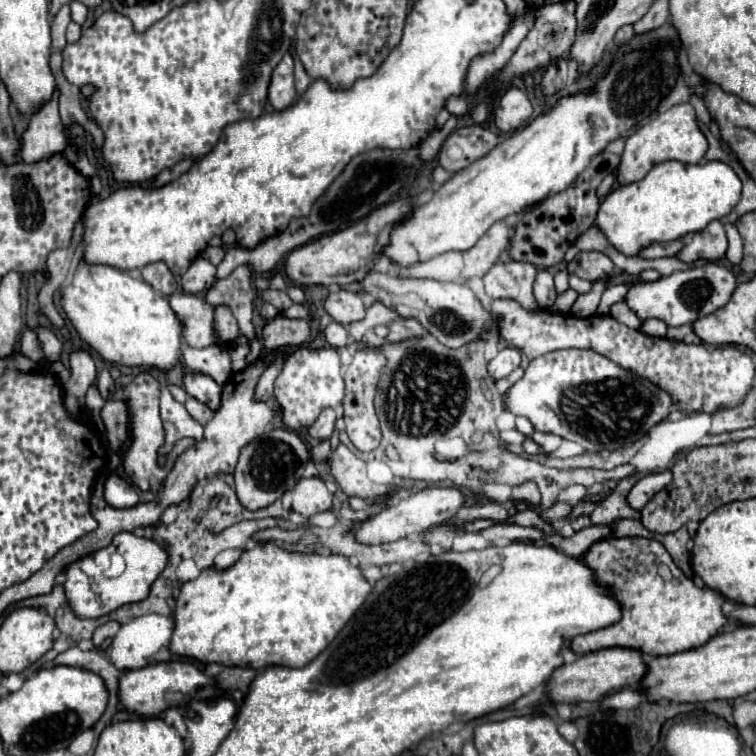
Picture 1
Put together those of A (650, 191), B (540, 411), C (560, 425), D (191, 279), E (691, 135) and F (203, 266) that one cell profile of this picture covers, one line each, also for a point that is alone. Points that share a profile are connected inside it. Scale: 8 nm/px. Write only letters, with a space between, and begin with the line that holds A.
A
B C
D F
E

